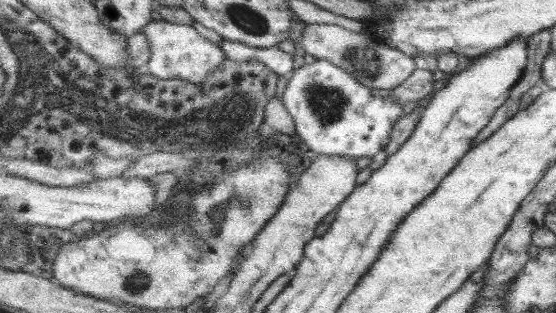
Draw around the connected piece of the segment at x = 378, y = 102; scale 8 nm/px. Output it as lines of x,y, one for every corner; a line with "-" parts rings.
316,59
314,63
305,64
296,70
287,85
283,100
287,110
297,121
298,136
309,146
309,149
321,155
359,160
361,156
373,157
381,150
387,152
386,148
392,139
396,124
405,116
405,108
402,104
397,104
390,97
375,96
373,89
340,66
328,60

